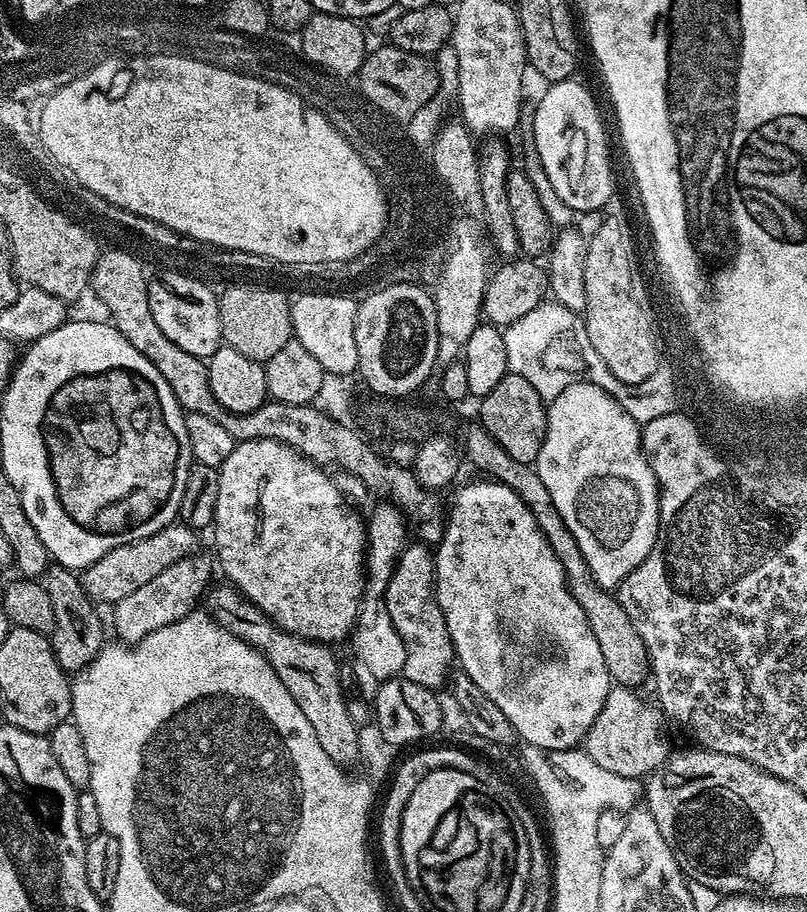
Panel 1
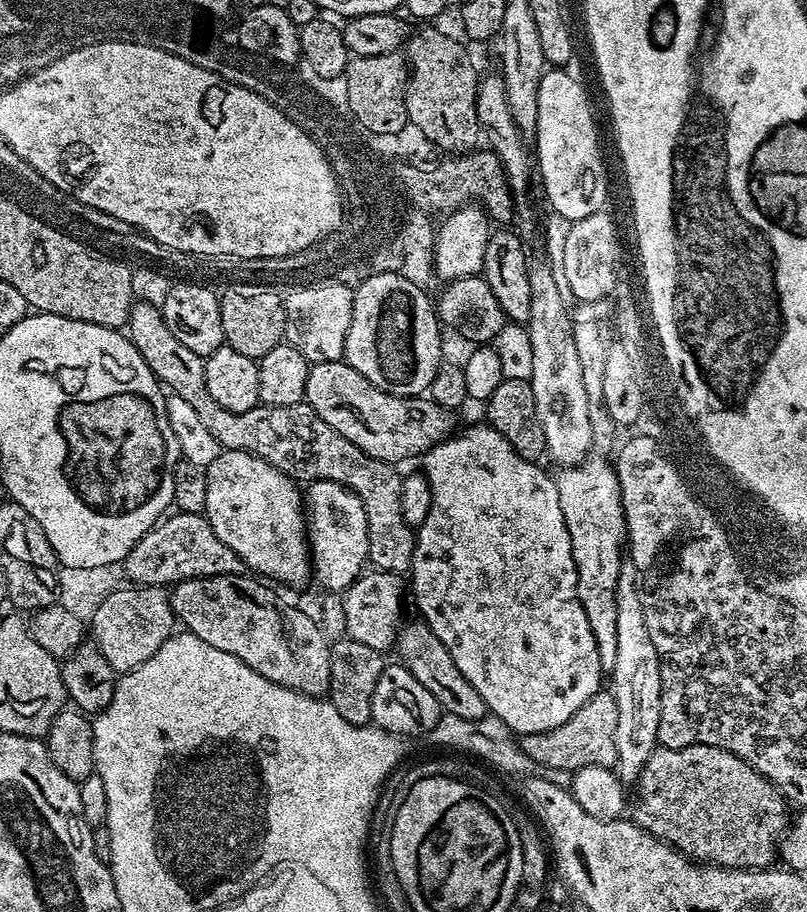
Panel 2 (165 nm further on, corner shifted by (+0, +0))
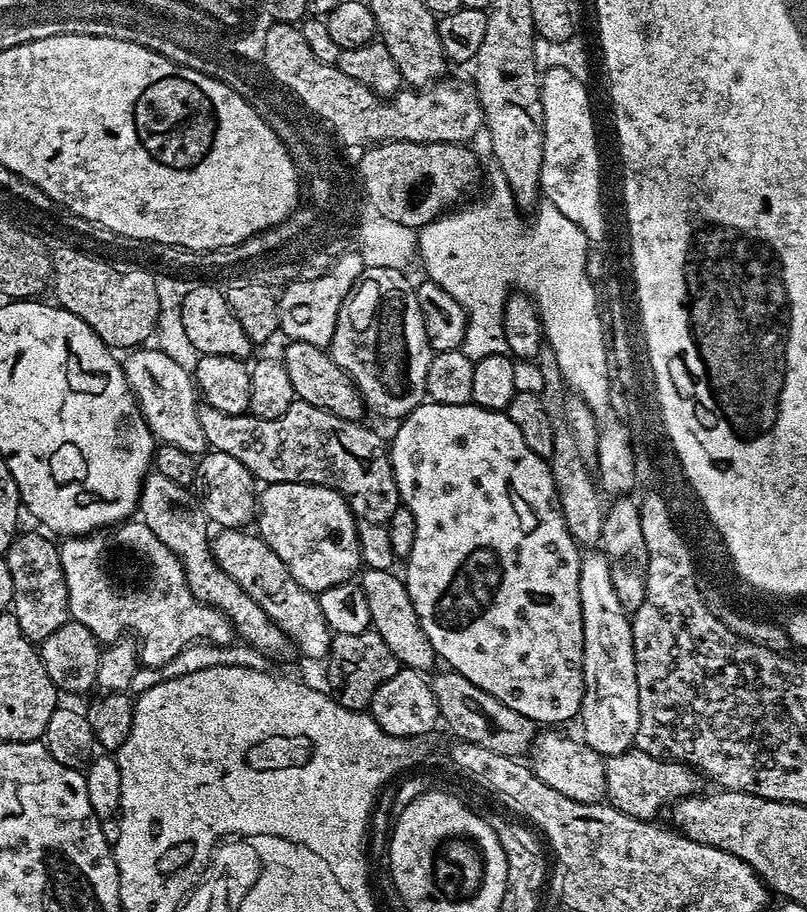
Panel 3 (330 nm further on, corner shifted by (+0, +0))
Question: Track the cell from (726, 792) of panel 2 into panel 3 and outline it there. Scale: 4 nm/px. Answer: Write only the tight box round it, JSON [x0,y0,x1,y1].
[604,748,702,822]

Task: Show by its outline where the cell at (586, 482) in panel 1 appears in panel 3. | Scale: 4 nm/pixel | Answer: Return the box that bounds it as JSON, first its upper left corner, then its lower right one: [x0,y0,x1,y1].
[578,550,640,758]

